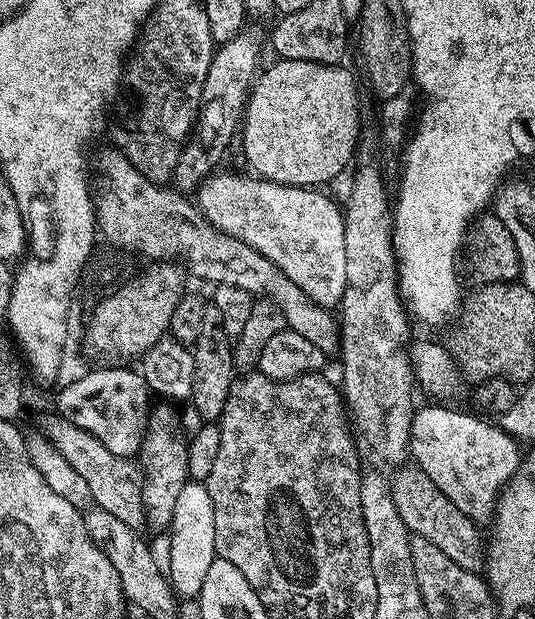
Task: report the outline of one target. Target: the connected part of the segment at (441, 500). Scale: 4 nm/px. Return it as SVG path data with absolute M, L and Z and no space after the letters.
M410 466L399 469L391 476L389 493L395 502L395 510L399 510L399 518L403 518L410 533L424 537L433 546L439 546L439 550L443 550L451 562L463 566L463 570L484 573L486 545L483 543L483 532L481 536L477 529L480 527L467 518L463 510L459 510L459 506L455 506L455 502L451 502L451 498L447 498L435 482L431 482L431 478L427 478L422 468Z

